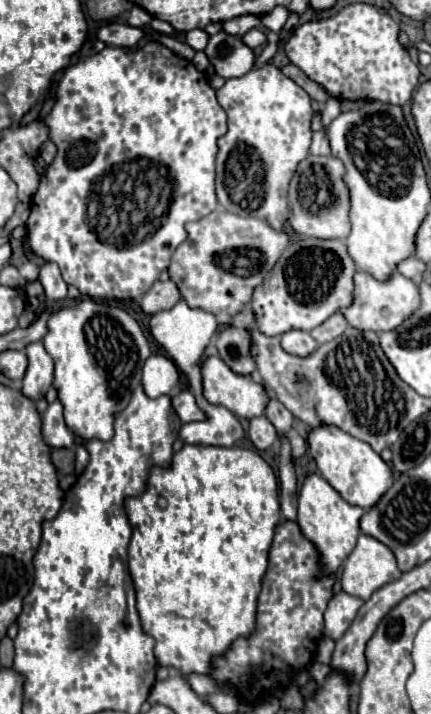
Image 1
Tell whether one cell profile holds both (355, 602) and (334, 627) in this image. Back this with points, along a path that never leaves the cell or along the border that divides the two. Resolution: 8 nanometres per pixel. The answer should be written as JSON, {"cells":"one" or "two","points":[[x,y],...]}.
{"cells":"one","points":[[337,601]]}

